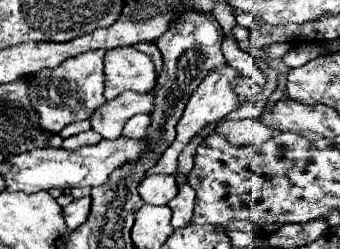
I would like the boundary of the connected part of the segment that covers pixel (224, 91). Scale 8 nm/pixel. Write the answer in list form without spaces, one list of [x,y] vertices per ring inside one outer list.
[[[226,64],[226,68],[222,68],[222,72],[210,72],[202,84],[196,88],[196,92],[190,96],[188,104],[186,104],[186,110],[176,126],[176,140],[174,144],[162,154],[160,162],[148,170],[148,174],[174,174],[176,172],[176,166],[178,166],[178,156],[182,152],[182,148],[192,140],[192,136],[196,136],[208,122],[212,120],[220,120],[224,118],[226,114],[230,114],[232,110],[238,108],[238,96],[234,96],[234,92],[230,92],[230,84],[234,84],[234,80],[240,76],[238,70],[234,70],[230,64]]]

